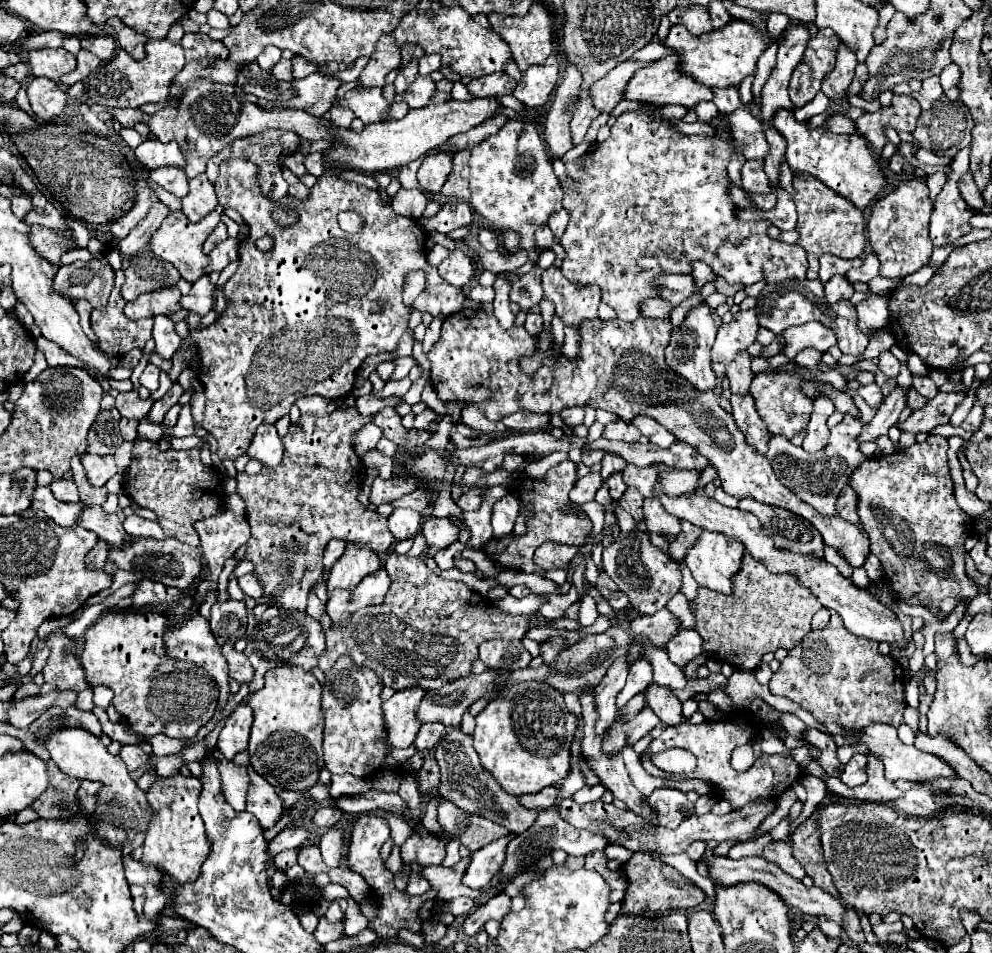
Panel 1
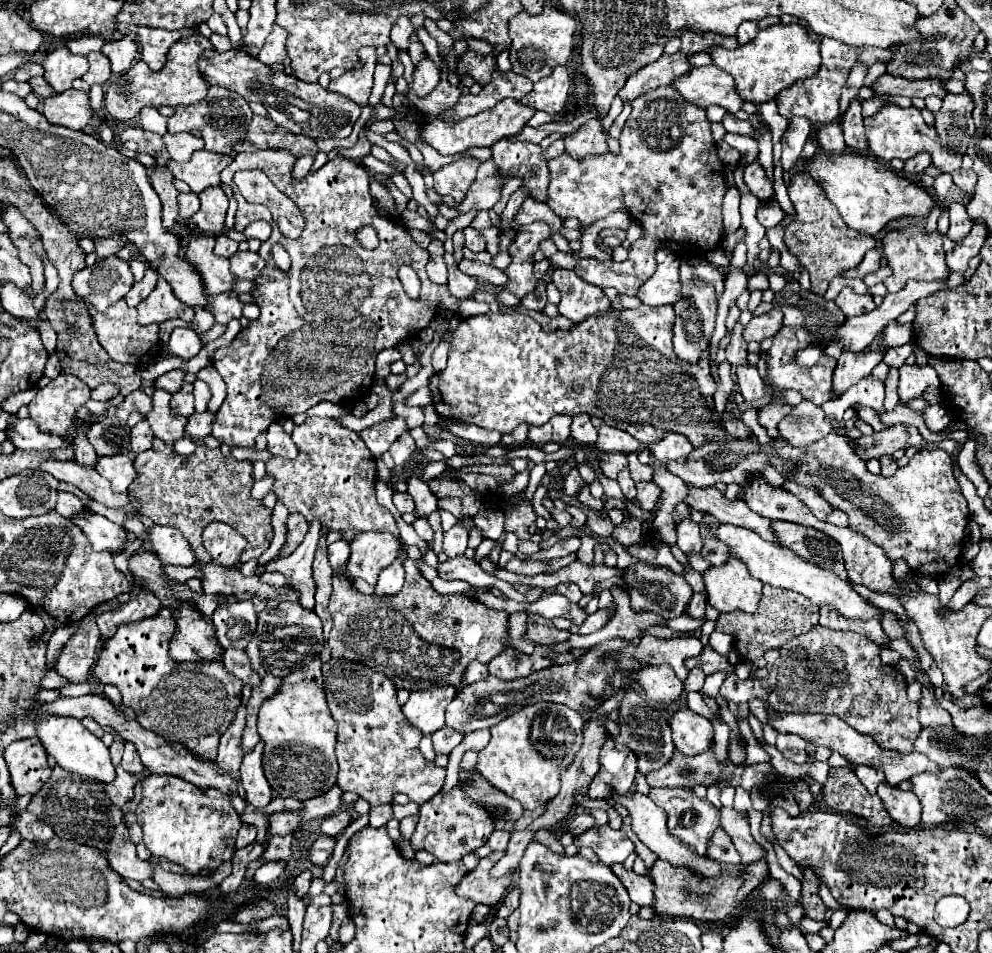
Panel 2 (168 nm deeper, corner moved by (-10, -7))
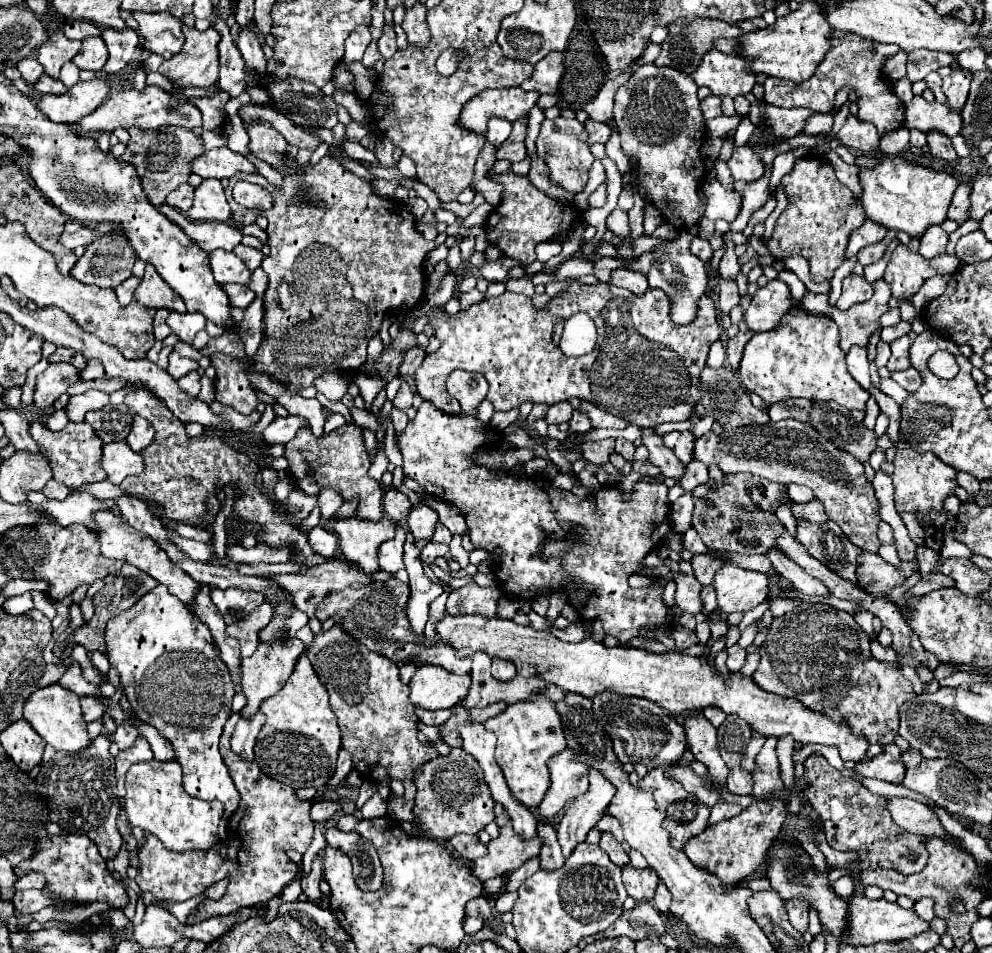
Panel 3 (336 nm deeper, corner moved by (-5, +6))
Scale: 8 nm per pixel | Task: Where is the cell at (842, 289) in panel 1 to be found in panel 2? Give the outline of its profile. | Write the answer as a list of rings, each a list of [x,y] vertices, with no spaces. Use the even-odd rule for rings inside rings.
[[[844,288],[834,302],[846,316],[860,316],[860,314],[876,308],[870,294],[862,296],[862,294],[856,294],[852,288]]]

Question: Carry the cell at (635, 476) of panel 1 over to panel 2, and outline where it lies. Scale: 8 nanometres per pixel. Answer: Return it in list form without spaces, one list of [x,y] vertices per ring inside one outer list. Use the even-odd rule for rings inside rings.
[[[636,454],[628,456],[628,470],[634,482],[650,482],[652,480],[652,466],[642,464]]]

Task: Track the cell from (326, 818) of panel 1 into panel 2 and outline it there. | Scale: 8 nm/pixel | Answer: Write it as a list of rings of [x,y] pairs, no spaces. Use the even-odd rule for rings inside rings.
[[[344,810],[344,812],[336,812],[332,816],[328,816],[322,824],[320,824],[320,830],[332,838],[336,838],[338,834],[342,834],[346,830],[346,826],[352,822],[350,814]]]

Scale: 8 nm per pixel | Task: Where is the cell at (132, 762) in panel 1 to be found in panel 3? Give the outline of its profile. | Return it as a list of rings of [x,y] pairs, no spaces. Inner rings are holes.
[[[121,723],[119,727],[117,727],[117,731],[115,731],[115,735],[113,735],[113,741],[117,743],[117,747],[119,749],[129,749],[133,743],[135,743],[135,739],[137,739],[137,729],[133,729],[133,725],[131,723]]]

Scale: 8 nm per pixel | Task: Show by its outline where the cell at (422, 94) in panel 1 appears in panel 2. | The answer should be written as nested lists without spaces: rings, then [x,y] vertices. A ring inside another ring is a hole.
[[[422,60],[416,70],[414,70],[414,82],[412,82],[412,90],[424,98],[428,96],[440,82],[440,70],[432,60]]]

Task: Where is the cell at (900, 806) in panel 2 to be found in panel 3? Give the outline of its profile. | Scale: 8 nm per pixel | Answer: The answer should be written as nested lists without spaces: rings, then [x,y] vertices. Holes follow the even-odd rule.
[[[897,797],[897,799],[889,801],[889,811],[901,829],[911,831],[911,833],[919,833],[925,837],[939,837],[943,841],[953,843],[957,849],[963,851],[963,841],[953,837],[951,833],[947,833],[945,827],[941,825],[939,817],[935,815],[935,811],[929,809],[927,805]]]

